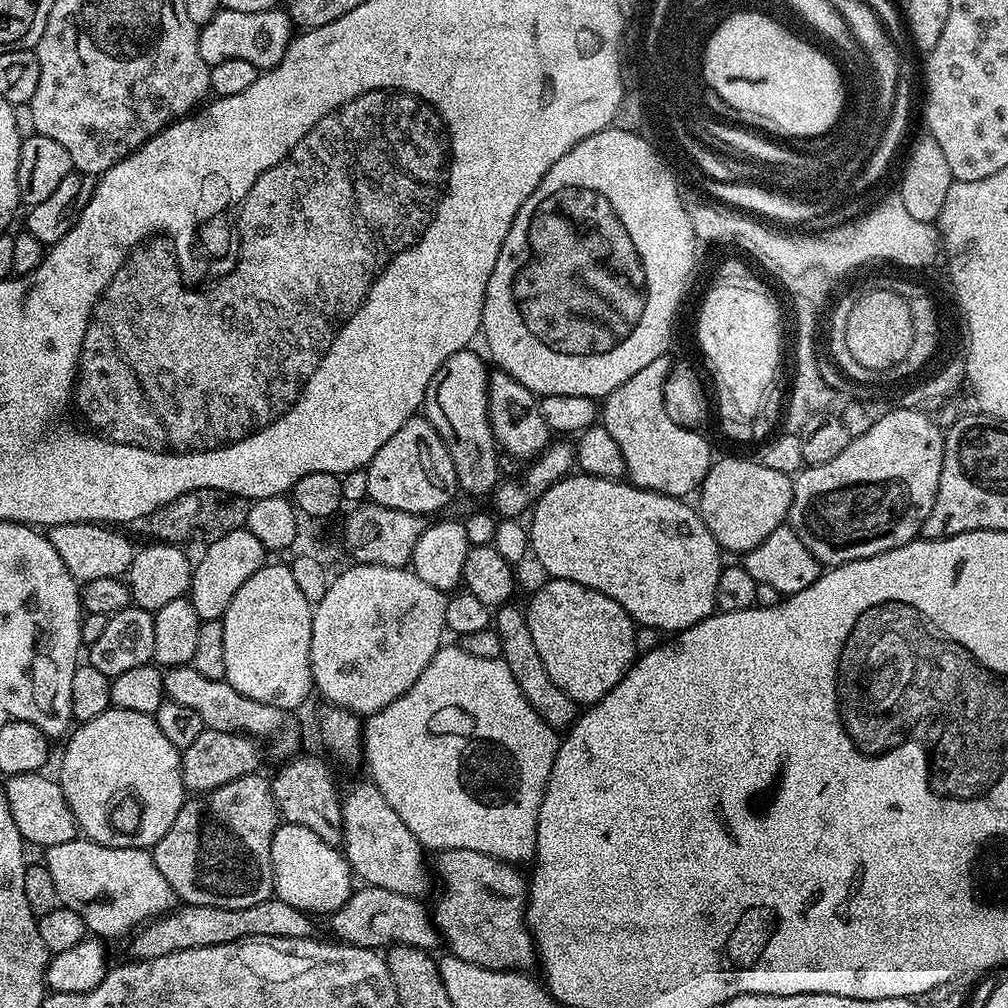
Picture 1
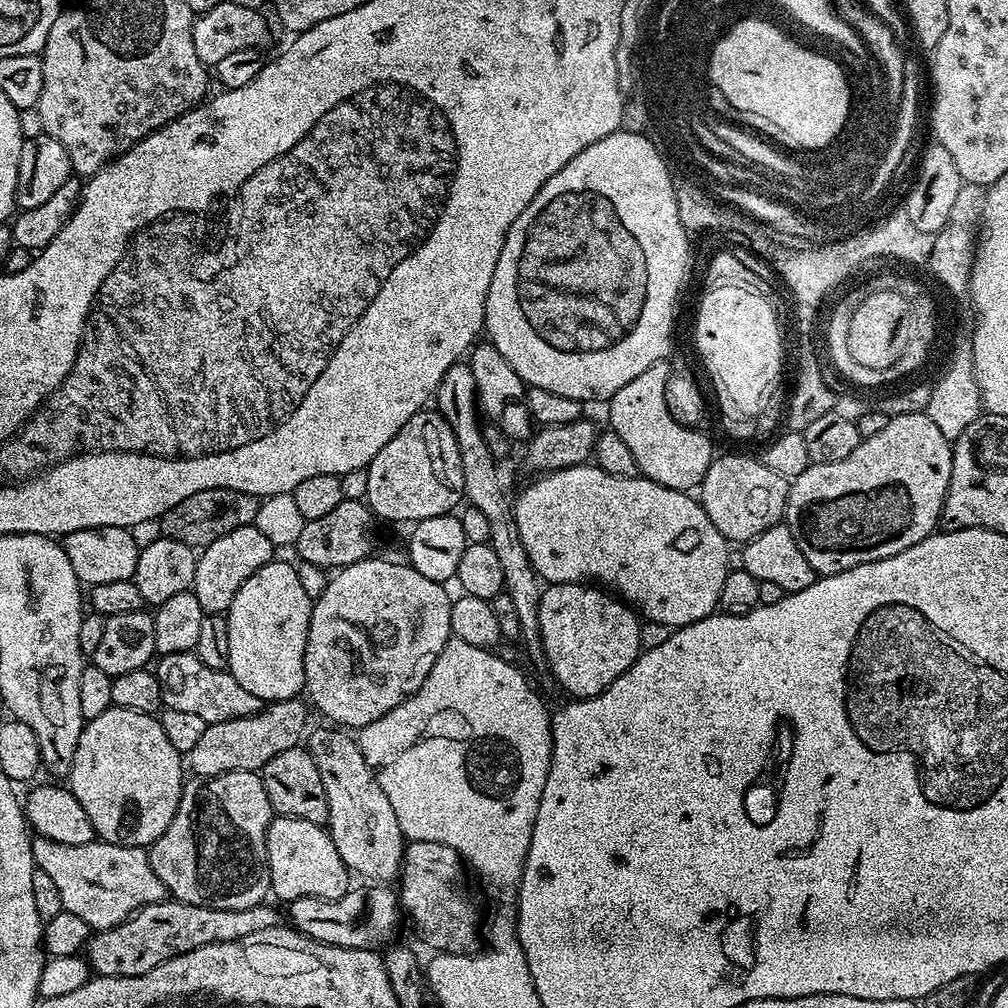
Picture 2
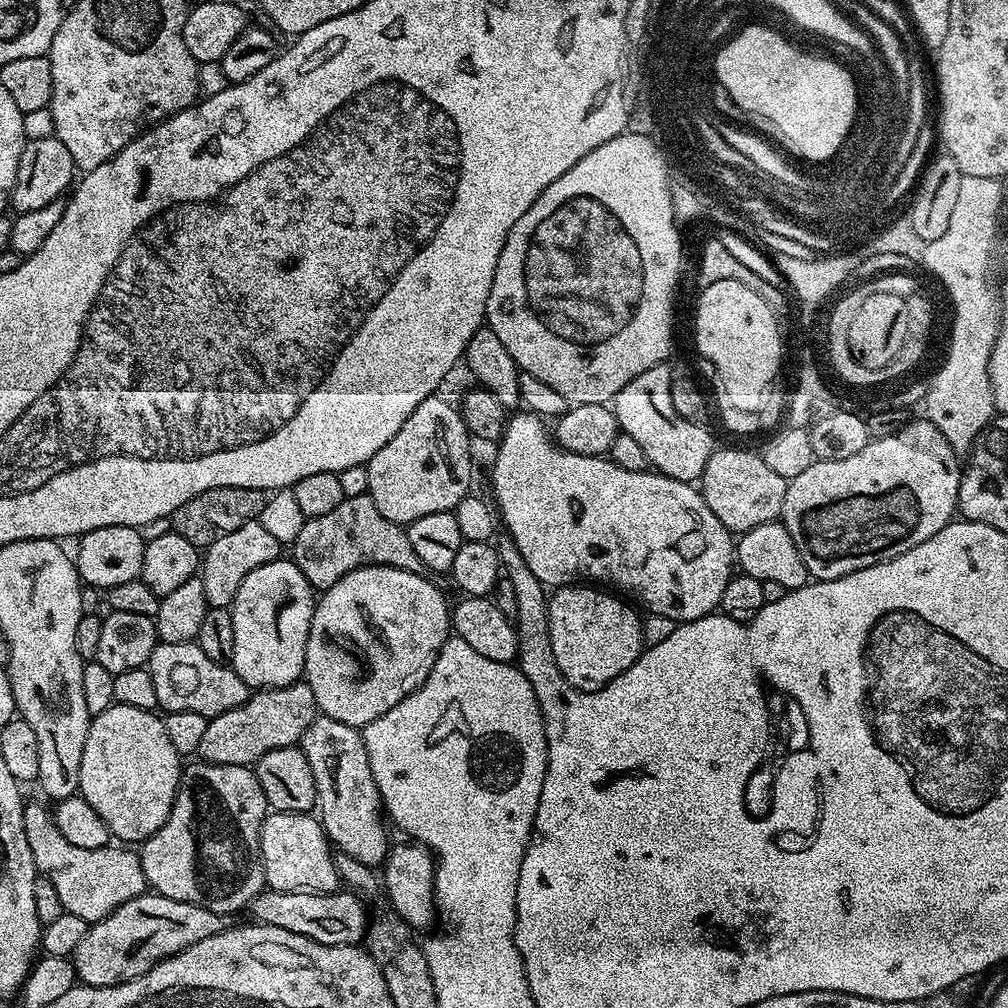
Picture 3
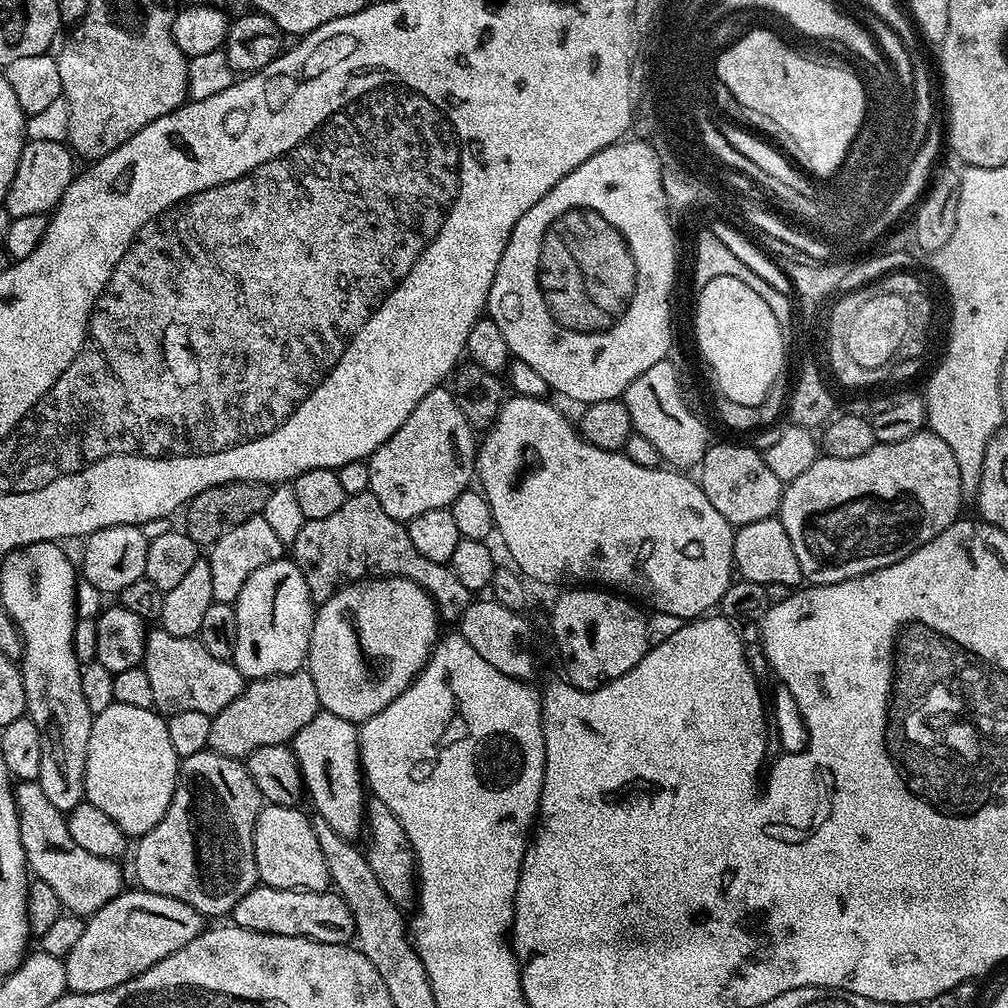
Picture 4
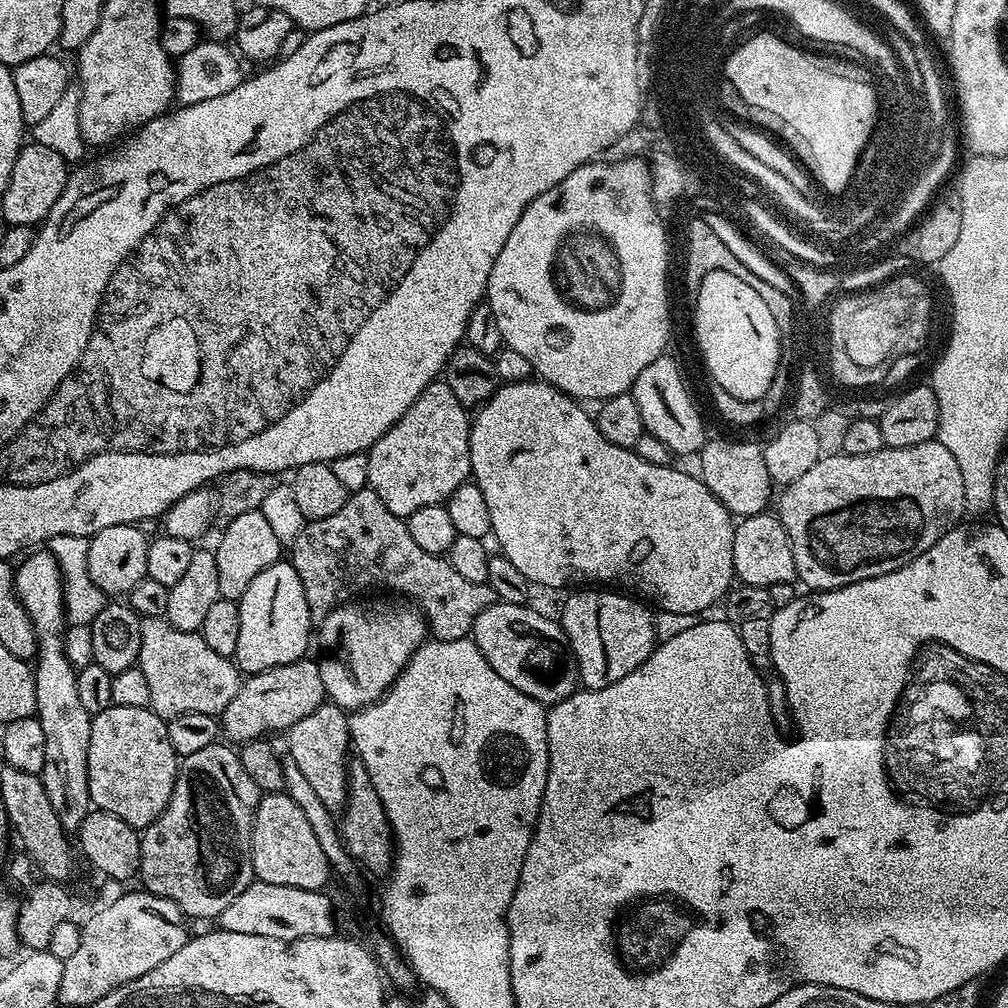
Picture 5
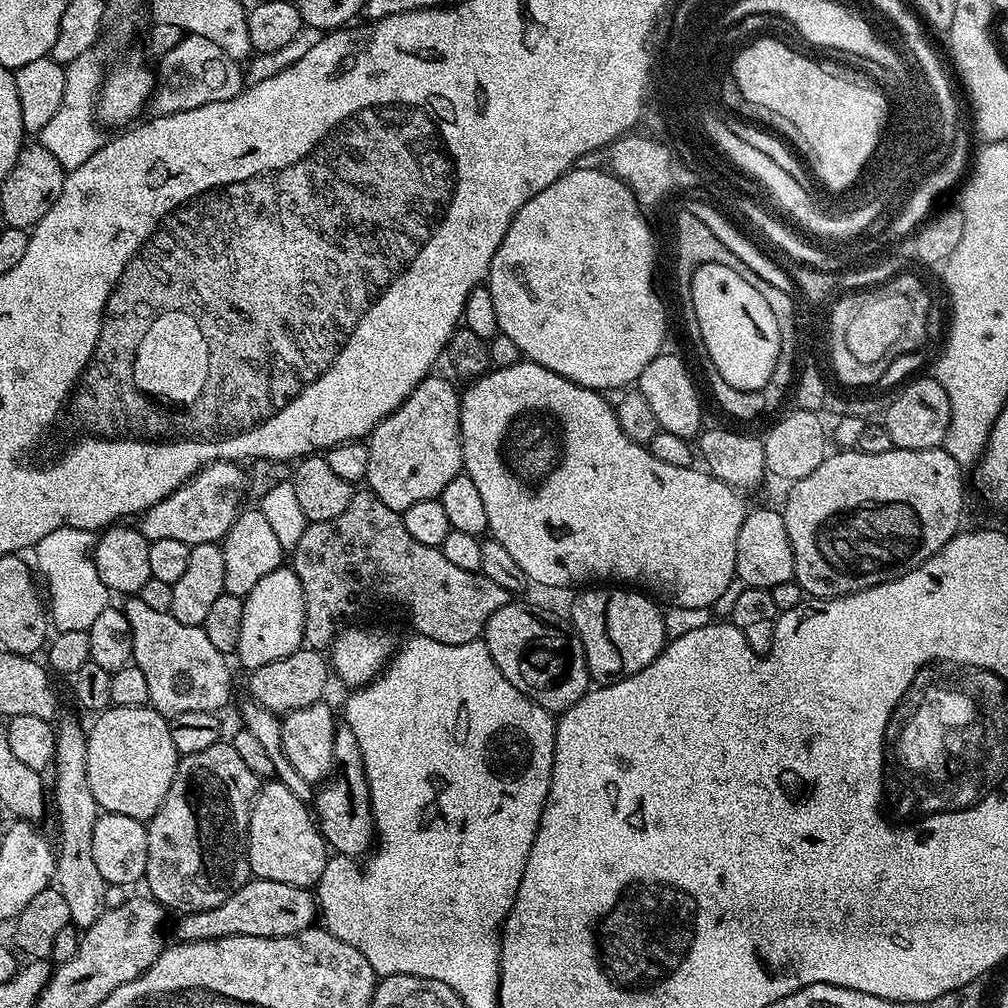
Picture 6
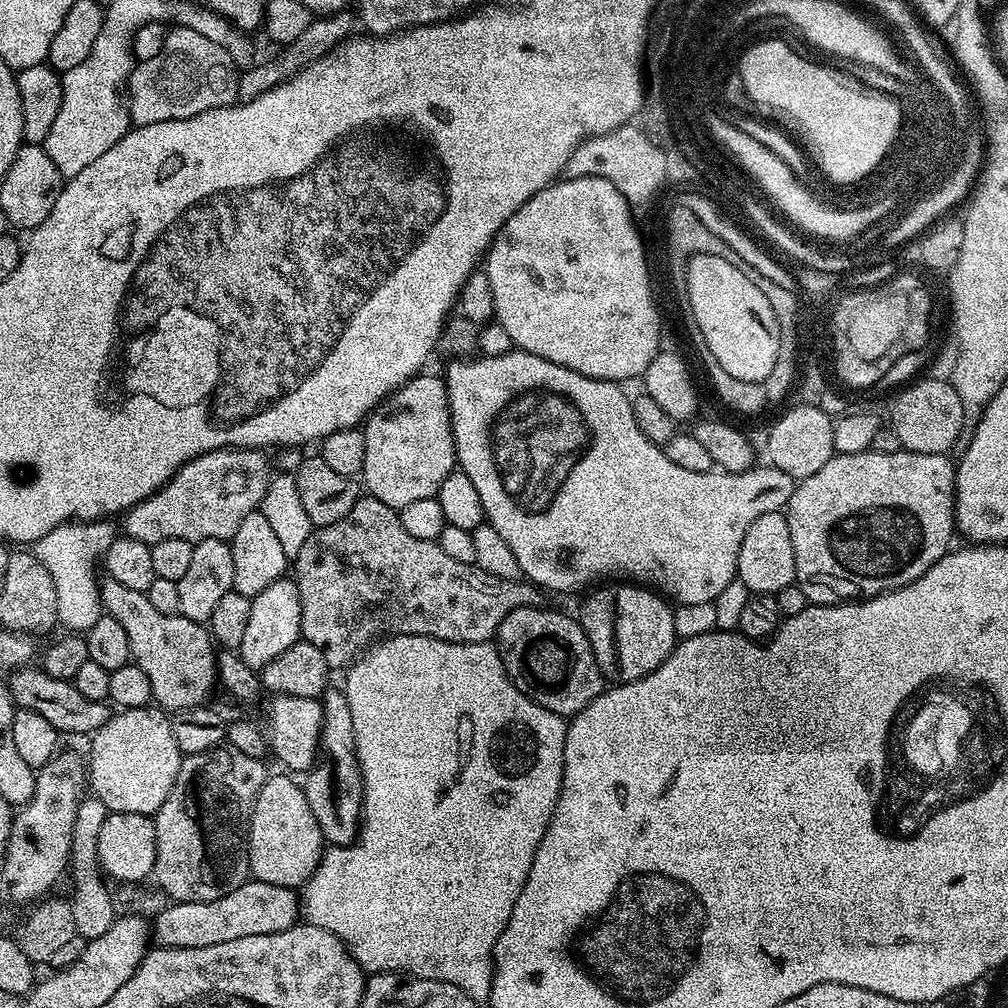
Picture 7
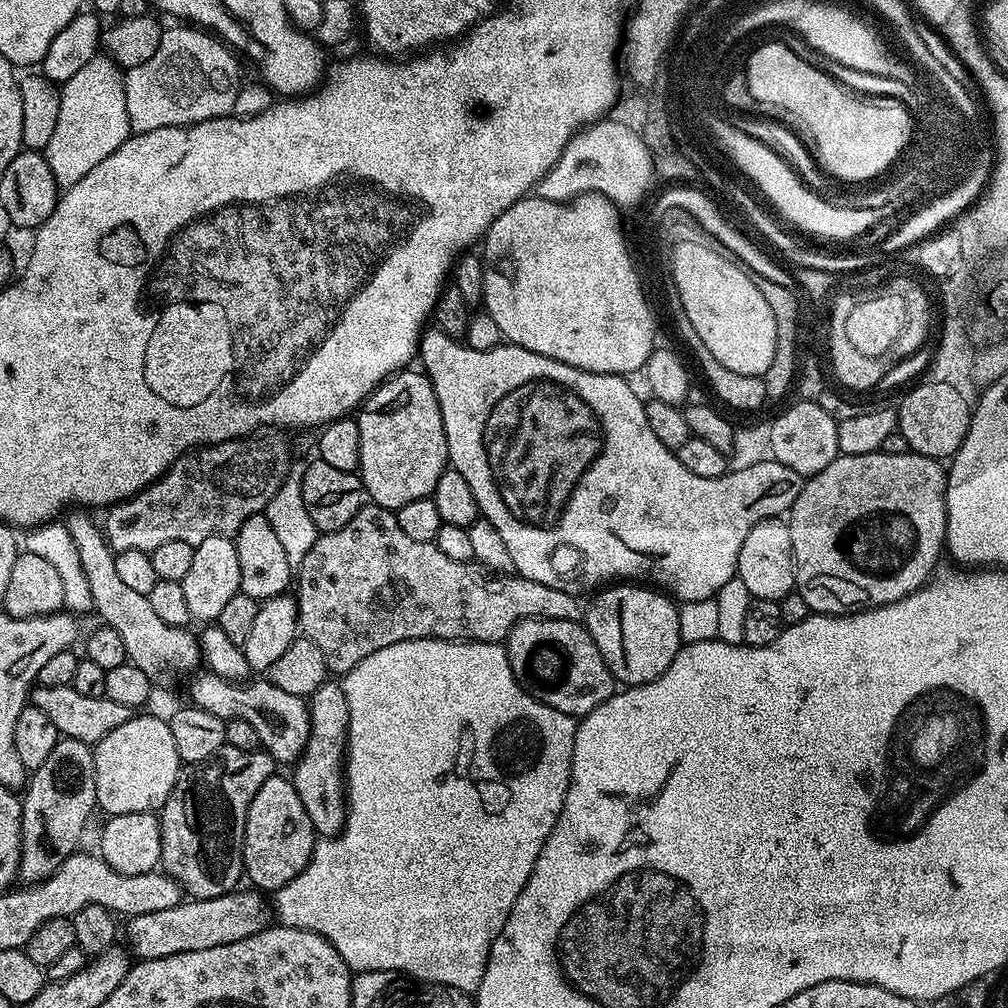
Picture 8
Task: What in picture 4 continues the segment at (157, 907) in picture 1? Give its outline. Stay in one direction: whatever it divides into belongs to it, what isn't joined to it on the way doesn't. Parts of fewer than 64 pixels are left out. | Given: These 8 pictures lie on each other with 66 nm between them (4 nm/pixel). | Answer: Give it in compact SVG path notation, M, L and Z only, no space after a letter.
M25 780L17 783L14 788L14 795L16 797L18 818L20 819L22 850L26 854L26 862L31 875L37 880L46 882L46 886L50 886L54 890L54 894L58 894L61 905L69 913L81 918L87 918L102 906L106 906L106 902L110 902L115 896L119 896L121 892L125 891L124 872L119 868L119 863L116 860L98 858L94 854L87 852L87 850L82 850L82 846L78 846L78 842L74 842L74 838L68 829L65 813L59 812L48 801L46 794L42 794L42 786L39 782Z

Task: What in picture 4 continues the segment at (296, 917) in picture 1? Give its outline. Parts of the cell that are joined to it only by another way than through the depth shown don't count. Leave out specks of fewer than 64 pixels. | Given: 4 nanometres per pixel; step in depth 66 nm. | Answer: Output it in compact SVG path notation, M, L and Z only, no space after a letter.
M143 890L135 891L121 892L119 896L106 902L106 906L102 906L84 920L81 940L75 944L74 950L70 950L70 954L63 959L66 966L68 992L98 994L102 990L122 986L138 974L150 970L150 966L162 962L162 958L182 950L182 946L186 946L186 942L194 942L194 938L198 938L200 933L205 931L206 917L198 910L194 910L194 906L190 906L178 898L170 898Z

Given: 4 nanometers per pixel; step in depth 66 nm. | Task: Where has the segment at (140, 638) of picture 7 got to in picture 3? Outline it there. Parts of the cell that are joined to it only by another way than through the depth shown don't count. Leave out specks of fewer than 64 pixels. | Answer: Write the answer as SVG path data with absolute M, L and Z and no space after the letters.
M194 642L191 644L157 643L150 654L146 665L150 678L154 678L154 690L158 694L158 705L165 713L178 710L194 710L194 714L202 714L209 718L218 714L226 714L226 710L234 710L248 701L250 689L242 678L228 664L214 662L214 658L206 658L202 650Z

